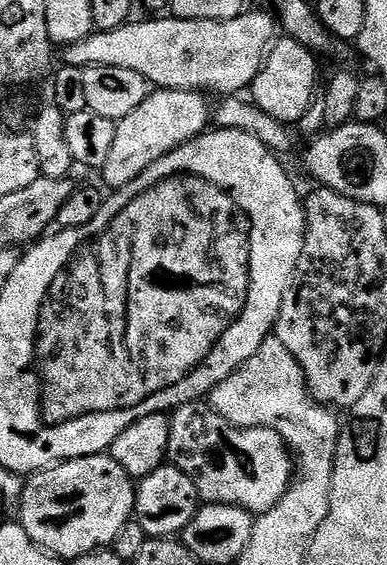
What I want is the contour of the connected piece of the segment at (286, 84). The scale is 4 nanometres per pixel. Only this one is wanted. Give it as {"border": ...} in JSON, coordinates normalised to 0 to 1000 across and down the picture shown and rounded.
{"border":[[[721,65],[687,90],[687,106],[651,154],[651,179],[716,216],[765,219],[811,182],[822,152],[822,110],[811,90],[765,71]]]}

